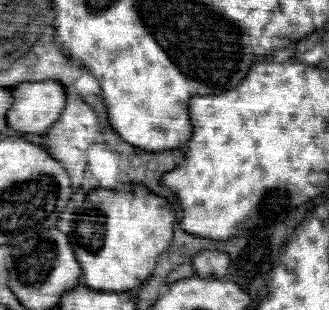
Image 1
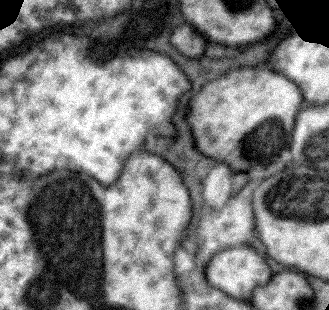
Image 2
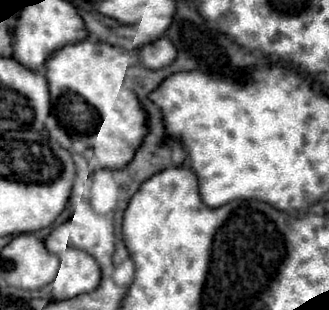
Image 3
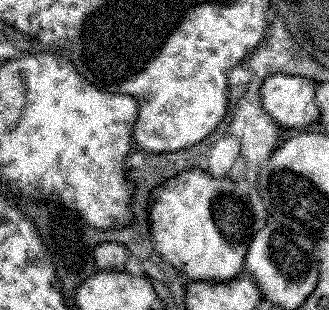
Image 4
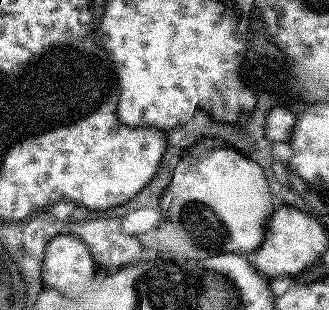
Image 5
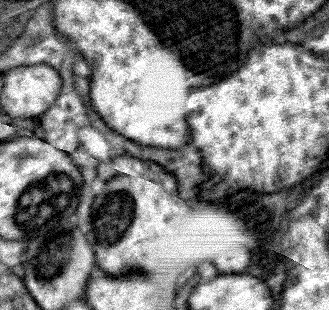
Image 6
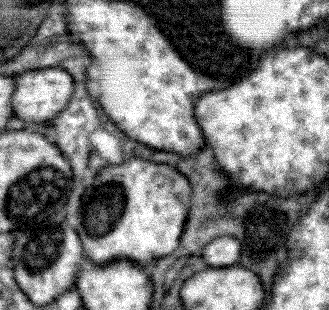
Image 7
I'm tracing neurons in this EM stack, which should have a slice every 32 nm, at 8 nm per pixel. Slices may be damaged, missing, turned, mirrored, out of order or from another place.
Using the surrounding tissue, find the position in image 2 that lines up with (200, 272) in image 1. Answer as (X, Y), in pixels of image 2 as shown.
(205, 40)

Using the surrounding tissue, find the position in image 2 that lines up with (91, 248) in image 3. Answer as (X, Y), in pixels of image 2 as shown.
(218, 245)

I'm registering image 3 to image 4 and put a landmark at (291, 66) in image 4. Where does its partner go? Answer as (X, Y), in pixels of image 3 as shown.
(84, 305)

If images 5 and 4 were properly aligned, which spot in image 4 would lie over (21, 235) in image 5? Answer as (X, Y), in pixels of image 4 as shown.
(274, 44)

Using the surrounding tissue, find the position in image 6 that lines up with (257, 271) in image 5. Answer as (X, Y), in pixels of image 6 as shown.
(84, 286)

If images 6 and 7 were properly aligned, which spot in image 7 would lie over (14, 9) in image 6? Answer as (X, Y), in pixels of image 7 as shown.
(25, 15)

